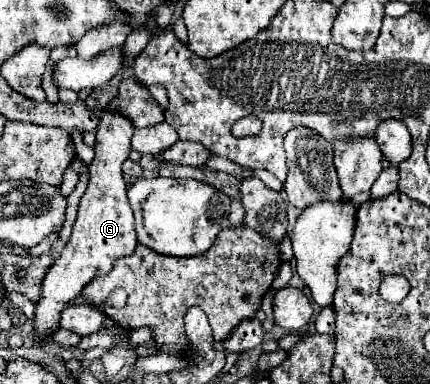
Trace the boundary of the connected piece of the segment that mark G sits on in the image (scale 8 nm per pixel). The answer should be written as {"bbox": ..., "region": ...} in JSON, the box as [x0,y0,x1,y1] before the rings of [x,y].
{"bbox":[35,110,137,340],"region":[[[103,110],[101,122],[97,126],[95,158],[89,166],[89,186],[79,202],[79,214],[73,224],[73,234],[65,248],[61,250],[59,260],[51,264],[41,288],[41,300],[35,308],[35,334],[39,340],[45,340],[55,328],[59,328],[59,314],[69,300],[81,294],[81,288],[97,276],[111,272],[117,258],[131,256],[137,246],[137,236],[133,228],[133,210],[127,202],[127,184],[121,176],[121,166],[131,152],[131,136],[135,128],[131,122],[119,114]]]}

